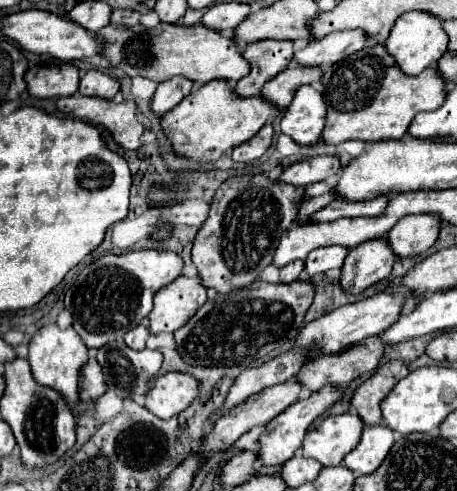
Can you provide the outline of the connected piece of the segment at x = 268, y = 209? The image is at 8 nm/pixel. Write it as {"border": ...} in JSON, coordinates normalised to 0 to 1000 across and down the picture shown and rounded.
{"border":[[[565,354],[565,358],[508,358],[477,383],[464,415],[460,415],[460,440],[455,452],[442,460],[425,489],[420,505],[420,534],[433,546],[433,566],[442,582],[468,587],[477,599],[499,599],[521,587],[547,582],[556,570],[565,570],[565,558],[595,538],[604,501],[613,493],[613,477],[643,452],[648,420],[656,415],[656,395],[665,395],[665,383],[648,387],[639,379],[613,379],[613,371],[595,371],[591,363]]]}

